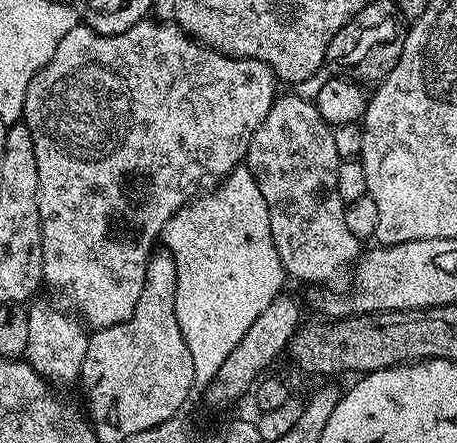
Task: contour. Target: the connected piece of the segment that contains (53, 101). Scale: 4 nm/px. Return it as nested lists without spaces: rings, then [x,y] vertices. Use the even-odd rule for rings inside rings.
[[[144,20],[129,28],[129,32],[113,36],[101,36],[87,25],[80,24],[66,34],[61,44],[57,44],[53,60],[49,60],[49,64],[45,64],[45,68],[41,68],[41,72],[33,76],[25,92],[21,121],[29,128],[33,136],[33,152],[37,152],[43,280],[48,287],[51,285],[53,289],[60,290],[76,306],[74,309],[88,327],[100,330],[106,326],[121,324],[129,320],[129,316],[133,316],[137,300],[141,300],[141,292],[145,288],[149,259],[153,254],[151,241],[154,238],[156,241],[162,235],[168,220],[200,193],[199,185],[206,180],[207,174],[226,176],[246,159],[247,149],[257,128],[261,128],[265,116],[269,116],[269,108],[275,103],[277,97],[275,85],[277,79],[274,71],[263,62],[252,58],[231,58],[227,54],[211,50],[202,42],[190,38],[174,22]],[[111,218],[124,218],[135,229],[135,242],[131,238],[118,238],[117,235],[111,234]]]

